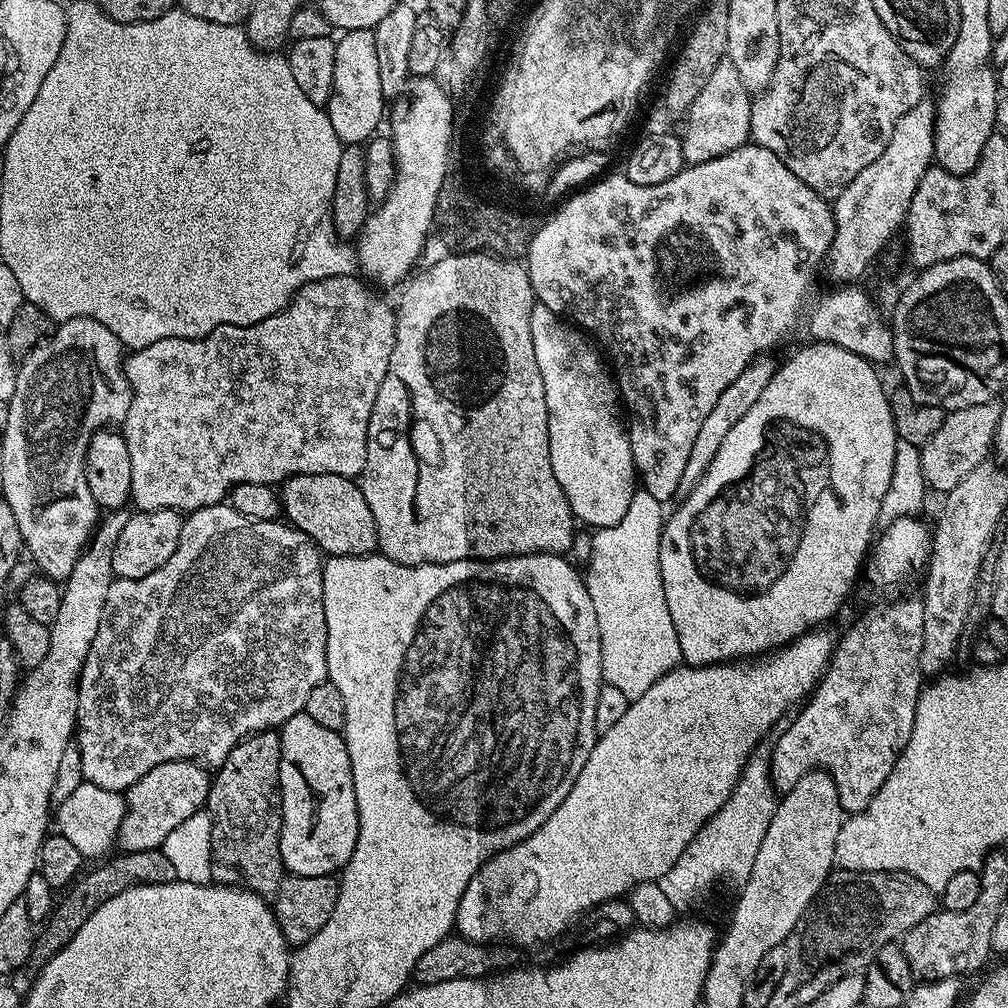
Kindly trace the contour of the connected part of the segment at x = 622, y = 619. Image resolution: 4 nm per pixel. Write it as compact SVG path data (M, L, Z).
M642 486L637 487L634 498L623 516L614 526L595 529L592 549L588 552L588 572L583 573L584 585L590 590L590 602L594 602L594 618L598 618L598 638L602 654L603 683L614 686L626 694L629 702L637 700L658 678L681 667L678 630L674 630L674 618L670 618L670 606L666 606L666 590L662 586L662 570L658 562L660 539L666 519L665 505Z

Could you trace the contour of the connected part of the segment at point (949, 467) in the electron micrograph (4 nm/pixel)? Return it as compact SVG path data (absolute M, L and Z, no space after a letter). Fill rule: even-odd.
M995 399L947 413L934 438L930 438L930 442L920 448L922 474L933 493L946 494L954 490L954 486L958 486L958 482L962 482L966 474L970 474L989 459L994 448L1001 407L1001 401Z

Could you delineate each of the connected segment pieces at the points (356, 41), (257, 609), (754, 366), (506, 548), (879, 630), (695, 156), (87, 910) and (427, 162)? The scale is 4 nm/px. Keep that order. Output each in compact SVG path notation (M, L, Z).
M371 28L350 30L336 40L334 86L326 111L330 126L334 126L334 134L338 134L341 145L363 145L381 131L380 119L386 116L386 98L382 94L382 81L378 75L378 50L374 50Z
M227 502L187 513L182 534L178 538L178 550L170 554L166 566L158 566L158 570L154 570L154 574L146 574L146 578L113 579L110 590L106 590L106 610L102 610L98 634L94 634L94 642L90 642L90 654L86 654L86 662L80 671L74 743L80 748L85 781L102 786L102 790L123 793L134 782L138 782L142 774L154 770L154 766L162 766L162 762L191 760L215 770L240 740L245 740L255 732L279 729L280 725L294 718L294 714L303 712L310 690L328 679L326 610L322 606L323 569L324 560L316 543L287 522L246 518Z
M761 354L752 360L750 366L746 366L746 370L742 370L742 374L738 374L738 378L734 378L734 382L730 382L730 386L726 386L726 390L722 390L718 402L714 402L714 410L710 410L710 415L702 421L701 429L698 430L698 435L693 443L693 449L690 450L690 457L686 460L677 492L679 497L688 496L690 490L698 484L704 476L705 470L709 468L710 462L713 461L714 455L718 452L722 439L726 438L731 427L742 419L742 414L746 414L746 410L750 410L750 406L754 406L754 402L758 402L758 394L762 394L762 390L766 390L766 386L770 386L770 378L774 378L778 367L777 361L772 361L770 357L771 355Z
M461 251L452 255L441 255L429 263L433 263L429 268L421 267L403 285L405 288L400 296L400 305L397 303L394 308L394 350L370 414L366 466L358 477L362 494L370 506L370 514L374 514L379 551L406 566L445 564L459 560L501 560L507 556L529 556L535 552L567 553L567 548L572 544L574 517L566 502L566 494L562 494L562 486L558 486L558 478L554 478L554 466L550 466L546 390L542 386L538 361L534 359L534 341L530 338L530 310L534 297L527 267L515 259L491 255L486 251Z
M919 595L904 596L889 604L876 604L845 630L841 640L839 637L835 641L832 658L820 683L799 709L800 714L777 738L776 746L771 747L772 784L777 793L790 791L808 771L824 769L837 786L845 813L863 812L866 806L870 806L870 798L874 798L874 794L882 790L882 782L890 778L890 770L894 770L901 750L906 742L910 742L910 730L914 730L914 714L922 687L923 613L924 602Z
M727 58L721 63L706 81L706 86L698 93L698 98L686 111L688 121L684 124L684 132L680 136L682 154L685 165L710 162L714 158L722 158L722 154L730 154L730 150L738 150L742 145L749 143L752 127L753 97L742 86L742 78L738 70Z
M160 848L120 852L97 864L100 865L93 872L85 871L63 893L65 896L59 897L51 915L35 933L32 941L32 954L35 963L38 962L37 965L47 964L51 956L64 949L72 941L74 934L78 934L78 930L82 930L86 918L90 918L90 914L94 914L94 910L98 910L98 906L102 906L110 898L114 898L131 888L136 888L140 884L171 884L176 879L174 865L170 863L170 858L166 858L166 854Z
M435 75L417 76L409 79L402 95L393 103L397 104L393 108L391 105L390 139L396 155L396 176L388 196L371 209L354 244L359 271L373 285L399 285L417 267L416 259L424 256L424 245L430 240L428 231L434 228L436 199L447 173L454 109L451 99L448 89Z

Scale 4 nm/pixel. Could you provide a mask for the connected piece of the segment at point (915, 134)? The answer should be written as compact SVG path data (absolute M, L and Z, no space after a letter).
M925 98L921 100L918 106L914 106L914 110L906 110L906 114L902 114L902 118L898 118L898 126L894 126L894 134L890 134L890 142L886 142L886 150L882 150L882 154L878 154L878 158L874 158L874 162L870 162L870 166L866 166L866 170L862 170L862 174L858 174L858 178L854 178L854 182L850 182L850 186L846 186L846 190L842 190L842 194L837 196L834 203L832 204L832 213L834 214L834 238L832 239L832 245L830 246L830 250L828 251L826 257L826 272L828 268L828 276L832 280L840 280L836 282L856 282L860 275L863 274L864 271L867 270L868 267L871 266L872 263L876 260L876 255L879 254L880 251L883 250L884 247L888 244L888 239L891 238L892 235L895 234L896 231L901 231L902 225L904 223L904 215L908 213L908 207L910 206L910 198L914 198L914 190L918 190L918 182L922 178L922 174L926 174L926 170L928 168L933 167L934 164L934 130L936 129L936 109L934 107L933 101L931 99Z

